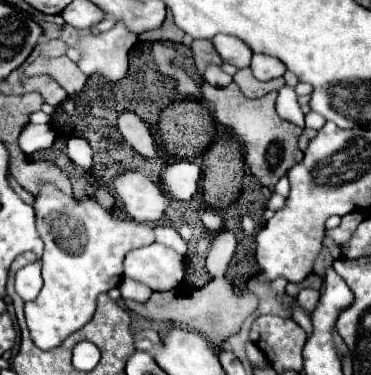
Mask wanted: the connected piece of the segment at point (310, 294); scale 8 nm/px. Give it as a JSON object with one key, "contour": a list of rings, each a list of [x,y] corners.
{"contour":[[[303,289],[297,299],[305,311],[313,311],[319,303],[319,295],[321,295],[321,291],[317,291],[317,289]]]}

